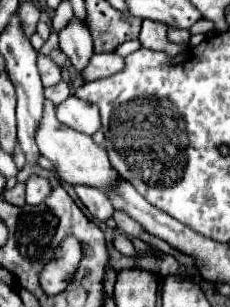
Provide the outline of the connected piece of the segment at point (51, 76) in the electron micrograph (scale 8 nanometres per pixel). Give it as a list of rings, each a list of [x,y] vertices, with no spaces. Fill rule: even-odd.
[[[40,55],[38,57],[38,69],[40,69],[40,77],[42,77],[44,87],[50,87],[50,85],[60,83],[60,79],[62,79],[60,77],[60,69],[58,69],[58,65],[50,57]]]

